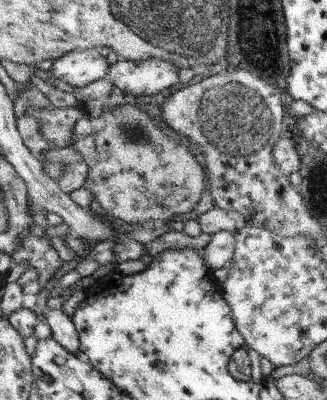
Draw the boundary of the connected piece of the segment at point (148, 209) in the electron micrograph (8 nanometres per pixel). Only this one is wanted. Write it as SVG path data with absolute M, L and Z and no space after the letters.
M136 104L120 105L110 111L103 109L100 119L102 119L102 129L93 133L95 151L100 159L88 167L84 186L92 193L92 199L98 201L105 215L110 215L110 218L120 219L130 225L139 225L144 221L159 224L176 215L188 213L198 203L206 187L206 176L204 168L198 164L184 143L164 135L158 123L152 117L148 117L145 111L142 111Z

